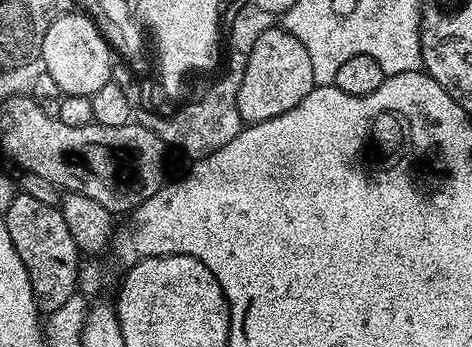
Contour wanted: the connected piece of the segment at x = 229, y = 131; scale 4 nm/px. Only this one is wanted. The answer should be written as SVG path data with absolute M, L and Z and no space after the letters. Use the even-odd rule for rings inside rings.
M238 59L205 97L182 106L173 117L148 117L143 118L142 123L173 150L181 149L191 159L208 157L218 151L218 147L226 147L226 143L230 143L230 139L240 133L242 122L238 115L238 87L242 87L243 74L244 61Z

